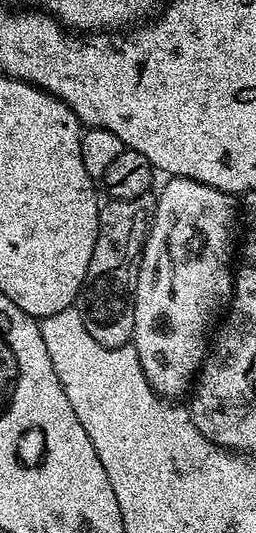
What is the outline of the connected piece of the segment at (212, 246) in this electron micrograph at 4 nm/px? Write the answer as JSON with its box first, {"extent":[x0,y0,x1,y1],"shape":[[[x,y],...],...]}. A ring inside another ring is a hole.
{"extent":[133,177,237,401],"shape":[[[171,177],[166,182],[167,184],[157,191],[155,216],[151,219],[151,232],[147,234],[147,244],[139,266],[133,346],[137,349],[141,369],[145,369],[145,377],[151,388],[164,400],[172,401],[171,399],[177,398],[178,395],[186,396],[192,390],[199,368],[207,358],[209,336],[213,331],[211,322],[214,321],[219,307],[226,308],[231,301],[231,254],[234,251],[236,254],[237,251],[237,203],[227,192],[201,185],[201,181]]]}

